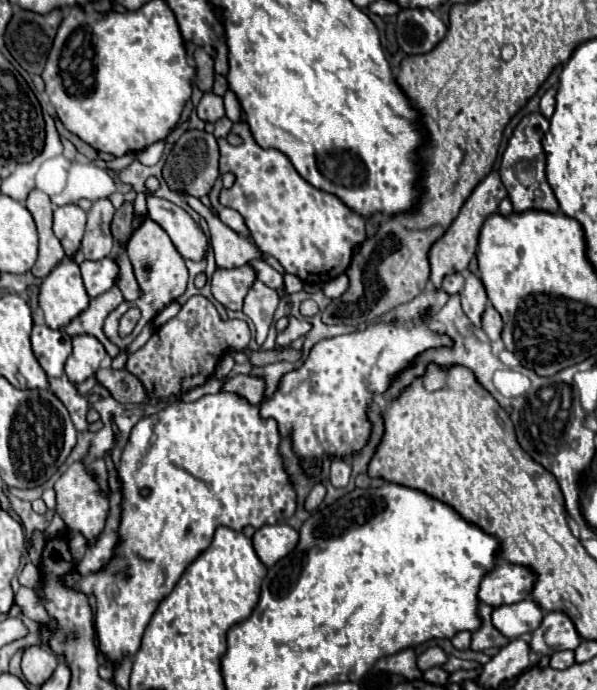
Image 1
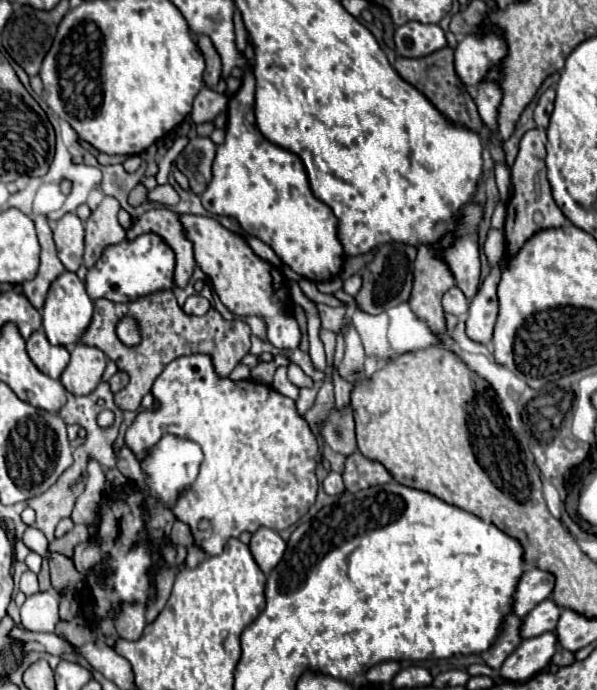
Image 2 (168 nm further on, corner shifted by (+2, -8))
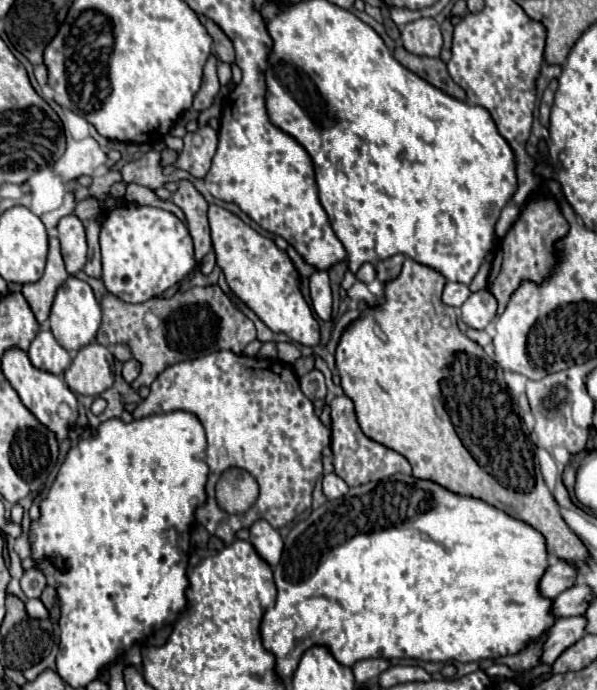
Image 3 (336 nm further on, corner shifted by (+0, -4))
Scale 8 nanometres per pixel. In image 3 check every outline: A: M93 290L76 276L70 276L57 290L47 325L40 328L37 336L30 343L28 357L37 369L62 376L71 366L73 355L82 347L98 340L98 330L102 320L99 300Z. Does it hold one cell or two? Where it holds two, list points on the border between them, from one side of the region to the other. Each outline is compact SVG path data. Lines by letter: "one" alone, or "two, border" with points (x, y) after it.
A: two, border (47, 325), (54, 338), (73, 354)

